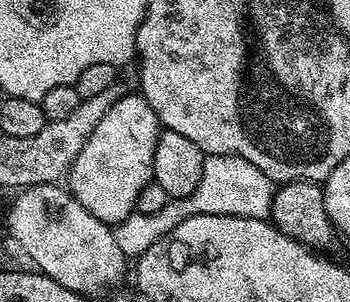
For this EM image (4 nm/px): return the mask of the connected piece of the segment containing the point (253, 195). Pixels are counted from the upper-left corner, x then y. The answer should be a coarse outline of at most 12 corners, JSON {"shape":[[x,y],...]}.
{"shape":[[206,155],[196,193],[154,216],[163,239],[197,215],[269,220],[276,184],[252,161]]}

